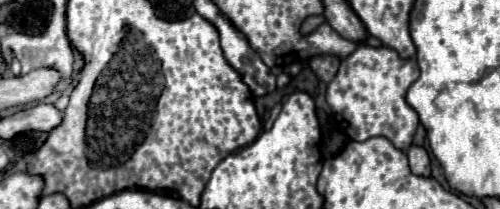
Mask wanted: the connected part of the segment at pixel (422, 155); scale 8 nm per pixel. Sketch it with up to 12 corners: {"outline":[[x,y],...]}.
{"outline":[[423,147],[407,151],[413,175],[431,177],[429,155]]}

